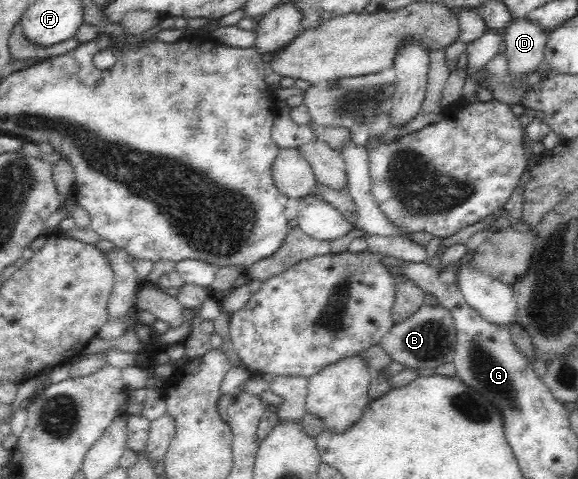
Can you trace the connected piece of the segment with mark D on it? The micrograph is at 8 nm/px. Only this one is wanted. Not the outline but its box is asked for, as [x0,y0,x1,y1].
[503,18,549,74]

